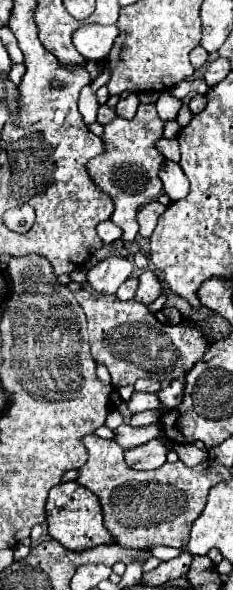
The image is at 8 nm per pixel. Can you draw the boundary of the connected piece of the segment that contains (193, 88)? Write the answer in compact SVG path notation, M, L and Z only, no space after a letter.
M202 78L195 79L195 81L181 81L177 87L173 87L173 91L171 91L171 93L173 93L175 97L179 97L179 99L187 97L189 93L206 95L207 91L209 91L209 86L205 85L205 87L203 87L201 83L205 85L205 81L203 81Z

